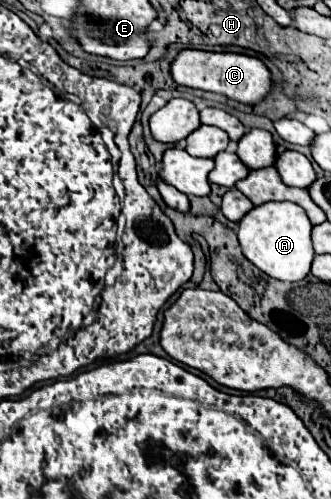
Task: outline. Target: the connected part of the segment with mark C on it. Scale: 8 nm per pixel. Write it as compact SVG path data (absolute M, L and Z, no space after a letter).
M181 50L175 62L171 64L173 80L177 84L199 88L215 94L223 94L231 100L243 104L257 104L261 102L271 90L271 74L265 68L263 60L245 56L245 54L231 54L231 52L203 52L203 50Z

